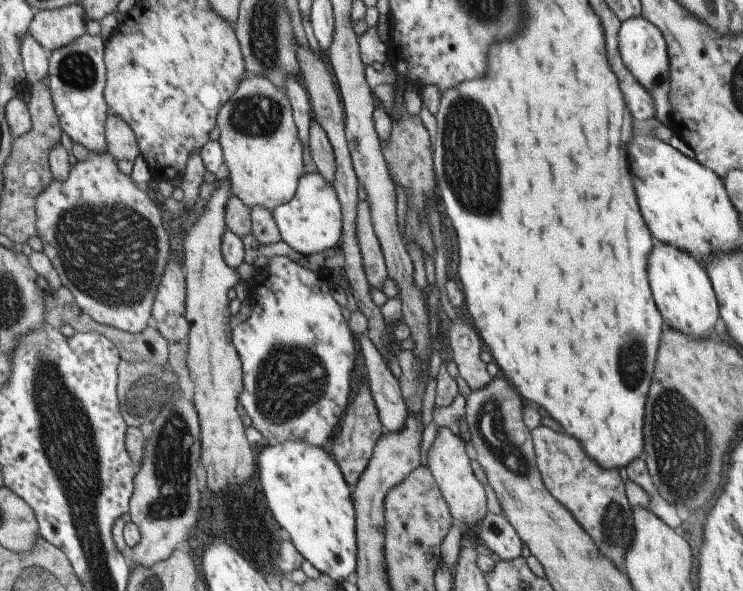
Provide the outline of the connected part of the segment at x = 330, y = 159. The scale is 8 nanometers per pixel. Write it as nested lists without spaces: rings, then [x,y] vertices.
[[[311,118],[308,128],[307,148],[309,148],[309,154],[313,164],[315,164],[316,171],[321,174],[321,178],[327,184],[332,184],[336,166],[331,144],[329,144],[325,133],[323,128],[317,124],[317,120]]]

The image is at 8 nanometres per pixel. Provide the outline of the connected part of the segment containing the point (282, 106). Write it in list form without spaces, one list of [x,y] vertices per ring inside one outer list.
[[[249,74],[240,80],[233,96],[217,111],[215,127],[219,130],[217,141],[222,150],[224,173],[228,177],[230,193],[239,198],[248,209],[259,205],[270,212],[276,206],[291,200],[298,178],[304,172],[303,148],[297,138],[289,98],[284,88],[275,88],[267,78]]]

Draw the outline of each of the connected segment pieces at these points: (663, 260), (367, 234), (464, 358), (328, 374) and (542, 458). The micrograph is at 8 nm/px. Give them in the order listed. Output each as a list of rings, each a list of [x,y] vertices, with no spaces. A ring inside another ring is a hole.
[[[651,238],[651,254],[647,256],[647,278],[655,306],[665,326],[685,334],[687,338],[715,338],[714,324],[719,316],[717,300],[706,270],[689,254]]]
[[[365,198],[357,200],[355,204],[355,240],[357,240],[361,266],[369,288],[381,291],[383,282],[388,277],[381,248],[373,232],[369,204]]]
[[[461,319],[447,322],[446,327],[451,358],[455,362],[458,375],[465,380],[471,391],[487,386],[492,378],[485,370],[486,364],[480,359],[479,354],[484,347],[475,328]]]
[[[274,255],[267,258],[265,268],[255,275],[257,279],[245,296],[251,313],[245,321],[239,321],[230,329],[241,365],[243,390],[238,402],[251,420],[251,426],[267,439],[269,445],[301,440],[309,446],[323,448],[349,406],[350,377],[355,360],[352,333],[339,304],[330,295],[331,272],[325,267],[309,270],[286,256]]]
[[[537,426],[530,430],[535,463],[541,476],[543,486],[554,496],[559,504],[563,504],[575,522],[585,530],[585,534],[593,540],[595,548],[617,568],[623,564],[625,550],[631,544],[633,521],[631,506],[627,503],[625,490],[617,469],[605,472],[603,468],[595,468],[595,462],[587,460],[587,454],[581,446],[567,434],[553,432],[551,428]]]

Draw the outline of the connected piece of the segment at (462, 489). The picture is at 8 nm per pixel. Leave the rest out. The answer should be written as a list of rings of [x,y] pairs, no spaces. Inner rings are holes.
[[[447,427],[437,428],[434,440],[426,454],[426,466],[429,468],[433,480],[435,480],[445,504],[447,504],[453,522],[475,528],[487,511],[483,486],[475,479],[469,462],[471,460],[465,452],[463,440]]]

